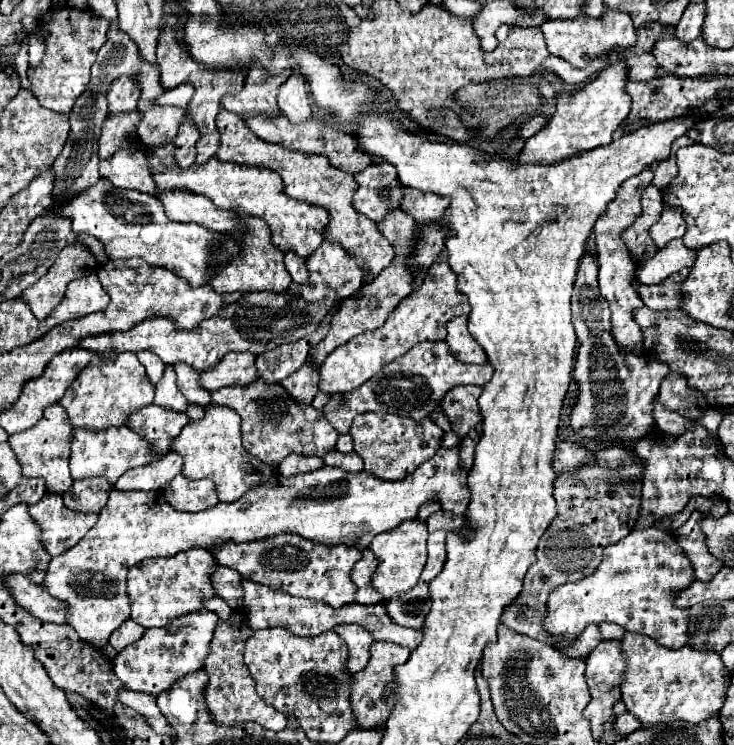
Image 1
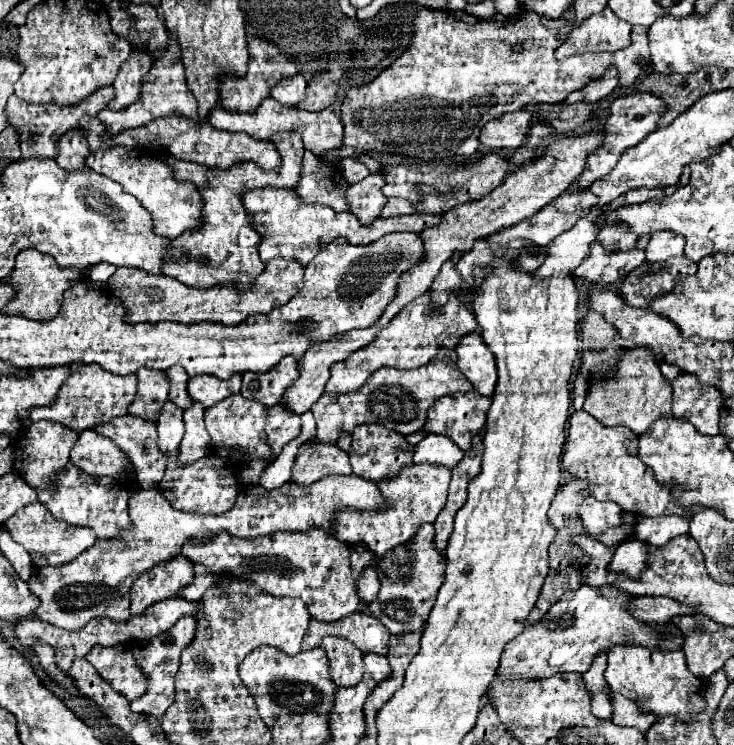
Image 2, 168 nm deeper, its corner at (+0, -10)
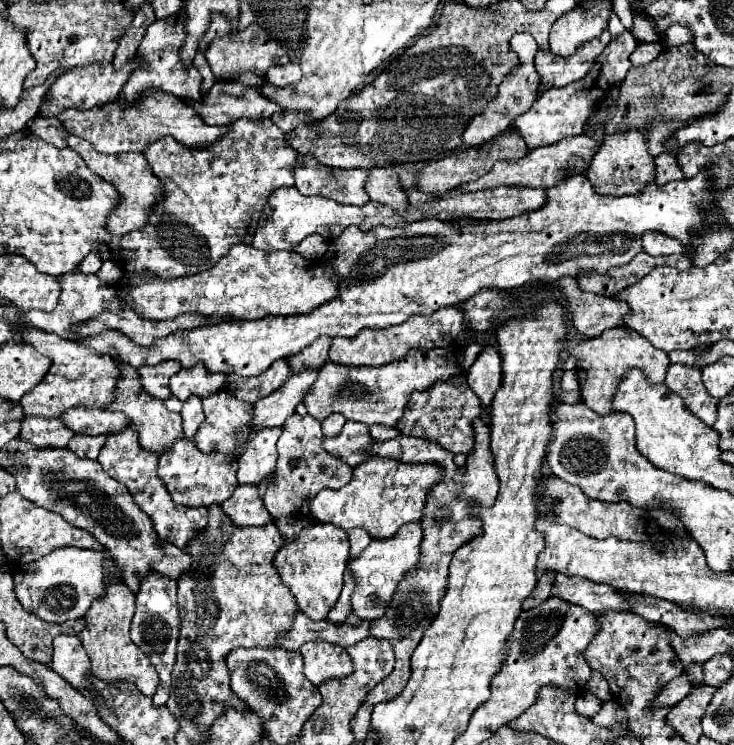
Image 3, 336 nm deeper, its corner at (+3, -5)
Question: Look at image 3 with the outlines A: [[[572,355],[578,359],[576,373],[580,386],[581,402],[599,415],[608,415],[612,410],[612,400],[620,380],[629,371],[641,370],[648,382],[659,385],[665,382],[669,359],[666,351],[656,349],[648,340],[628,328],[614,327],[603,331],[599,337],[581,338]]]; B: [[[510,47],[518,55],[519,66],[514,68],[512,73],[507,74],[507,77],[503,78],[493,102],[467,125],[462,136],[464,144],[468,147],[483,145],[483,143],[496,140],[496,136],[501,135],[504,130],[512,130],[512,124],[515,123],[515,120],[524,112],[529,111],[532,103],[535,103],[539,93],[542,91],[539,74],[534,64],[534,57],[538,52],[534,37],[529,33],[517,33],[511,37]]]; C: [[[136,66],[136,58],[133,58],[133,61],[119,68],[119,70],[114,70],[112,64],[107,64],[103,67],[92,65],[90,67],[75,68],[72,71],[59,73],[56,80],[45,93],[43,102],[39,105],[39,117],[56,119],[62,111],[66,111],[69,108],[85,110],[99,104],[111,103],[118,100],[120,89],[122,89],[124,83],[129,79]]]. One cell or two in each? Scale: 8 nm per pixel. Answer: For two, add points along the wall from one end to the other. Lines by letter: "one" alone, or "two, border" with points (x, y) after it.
A: one
B: one
C: one

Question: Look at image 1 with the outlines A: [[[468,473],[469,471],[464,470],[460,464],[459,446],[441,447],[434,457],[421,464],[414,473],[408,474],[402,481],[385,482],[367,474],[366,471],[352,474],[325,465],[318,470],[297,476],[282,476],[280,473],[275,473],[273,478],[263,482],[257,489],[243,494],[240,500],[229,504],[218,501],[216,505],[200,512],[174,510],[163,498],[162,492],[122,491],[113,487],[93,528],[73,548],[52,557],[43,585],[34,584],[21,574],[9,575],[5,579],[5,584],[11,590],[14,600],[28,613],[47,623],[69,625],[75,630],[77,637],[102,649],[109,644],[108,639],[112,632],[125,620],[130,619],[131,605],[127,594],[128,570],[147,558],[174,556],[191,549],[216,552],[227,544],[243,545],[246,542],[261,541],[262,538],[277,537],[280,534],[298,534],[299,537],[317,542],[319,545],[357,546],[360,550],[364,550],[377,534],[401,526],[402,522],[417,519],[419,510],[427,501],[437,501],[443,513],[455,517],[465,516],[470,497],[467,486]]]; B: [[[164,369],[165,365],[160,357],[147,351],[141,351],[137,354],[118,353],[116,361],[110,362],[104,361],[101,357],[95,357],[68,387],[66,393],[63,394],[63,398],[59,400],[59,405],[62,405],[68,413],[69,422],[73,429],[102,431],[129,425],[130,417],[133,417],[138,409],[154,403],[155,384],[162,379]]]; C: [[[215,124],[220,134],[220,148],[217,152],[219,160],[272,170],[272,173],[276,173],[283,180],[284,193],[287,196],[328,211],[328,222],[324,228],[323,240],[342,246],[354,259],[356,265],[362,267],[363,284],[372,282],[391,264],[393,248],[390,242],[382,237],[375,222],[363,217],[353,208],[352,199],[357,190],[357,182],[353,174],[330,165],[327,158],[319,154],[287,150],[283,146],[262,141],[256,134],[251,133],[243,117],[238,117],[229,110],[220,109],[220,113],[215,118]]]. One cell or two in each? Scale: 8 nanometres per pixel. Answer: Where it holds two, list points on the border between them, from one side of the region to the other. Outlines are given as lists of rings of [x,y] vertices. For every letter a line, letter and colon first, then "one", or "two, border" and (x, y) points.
A: two, border (43, 585), (53, 597), (56, 597), (66, 606), (68, 610), (67, 624)
B: two, border (136, 354), (147, 377), (154, 385)
C: one

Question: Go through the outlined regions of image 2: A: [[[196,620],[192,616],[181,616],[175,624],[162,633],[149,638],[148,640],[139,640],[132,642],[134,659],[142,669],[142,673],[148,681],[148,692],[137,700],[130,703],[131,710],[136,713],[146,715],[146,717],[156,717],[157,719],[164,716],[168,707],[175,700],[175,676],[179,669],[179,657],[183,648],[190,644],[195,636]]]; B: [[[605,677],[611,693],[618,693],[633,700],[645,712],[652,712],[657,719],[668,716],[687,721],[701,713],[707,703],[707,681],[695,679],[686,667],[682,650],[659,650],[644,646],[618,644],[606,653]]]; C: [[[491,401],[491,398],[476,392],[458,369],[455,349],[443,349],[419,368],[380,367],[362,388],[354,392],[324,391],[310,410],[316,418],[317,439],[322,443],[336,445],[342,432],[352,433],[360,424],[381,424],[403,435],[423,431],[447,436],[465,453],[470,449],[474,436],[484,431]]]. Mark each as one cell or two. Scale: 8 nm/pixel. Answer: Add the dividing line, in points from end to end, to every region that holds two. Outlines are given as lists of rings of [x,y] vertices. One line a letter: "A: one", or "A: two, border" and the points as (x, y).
A: one
B: one
C: two, border (472, 389), (448, 393), (436, 400), (427, 409), (421, 430)

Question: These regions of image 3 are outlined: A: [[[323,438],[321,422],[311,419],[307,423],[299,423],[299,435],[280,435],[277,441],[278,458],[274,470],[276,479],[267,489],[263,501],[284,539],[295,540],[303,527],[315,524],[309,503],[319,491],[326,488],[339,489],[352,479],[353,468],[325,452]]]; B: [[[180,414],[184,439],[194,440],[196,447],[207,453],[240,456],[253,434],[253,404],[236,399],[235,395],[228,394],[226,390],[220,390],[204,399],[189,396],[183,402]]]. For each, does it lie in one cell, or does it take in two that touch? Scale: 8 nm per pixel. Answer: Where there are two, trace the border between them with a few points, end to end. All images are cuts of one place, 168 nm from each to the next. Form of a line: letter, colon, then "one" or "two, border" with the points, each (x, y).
A: one
B: two, border (202, 399), (201, 408), (204, 419), (200, 423), (194, 439)

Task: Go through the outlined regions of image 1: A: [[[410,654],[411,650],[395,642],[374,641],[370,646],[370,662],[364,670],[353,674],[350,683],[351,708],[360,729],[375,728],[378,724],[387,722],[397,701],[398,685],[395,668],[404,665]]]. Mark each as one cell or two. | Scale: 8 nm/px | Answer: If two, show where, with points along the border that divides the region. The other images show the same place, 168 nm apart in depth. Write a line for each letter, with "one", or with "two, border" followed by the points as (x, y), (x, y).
A: one

